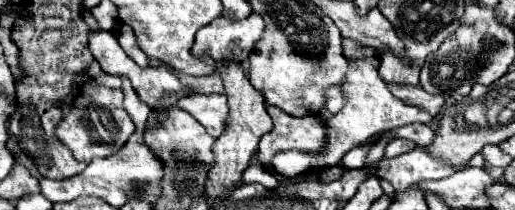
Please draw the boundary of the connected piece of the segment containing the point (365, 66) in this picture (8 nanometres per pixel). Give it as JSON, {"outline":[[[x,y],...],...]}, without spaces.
{"outline":[[[361,47],[361,51],[363,51],[363,57],[347,59],[349,69],[345,73],[345,83],[341,85],[345,105],[339,113],[335,113],[329,121],[325,121],[327,141],[325,141],[323,151],[319,151],[319,153],[298,150],[280,151],[273,157],[273,167],[276,172],[284,176],[295,177],[313,167],[331,167],[347,151],[351,151],[365,139],[373,137],[375,133],[383,133],[393,127],[401,127],[401,125],[409,125],[409,123],[429,123],[433,119],[425,111],[413,107],[413,105],[407,105],[401,99],[397,99],[395,95],[391,95],[385,81],[377,73],[377,67],[379,67],[377,51],[373,47]]]}

